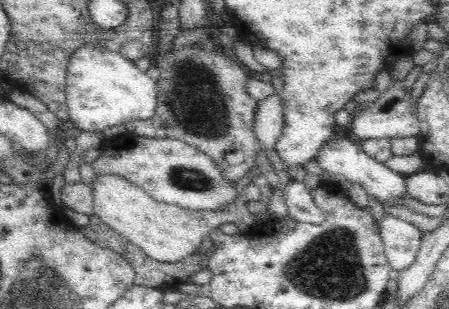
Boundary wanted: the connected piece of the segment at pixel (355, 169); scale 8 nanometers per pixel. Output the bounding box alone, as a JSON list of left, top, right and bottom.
[314,135,407,203]

